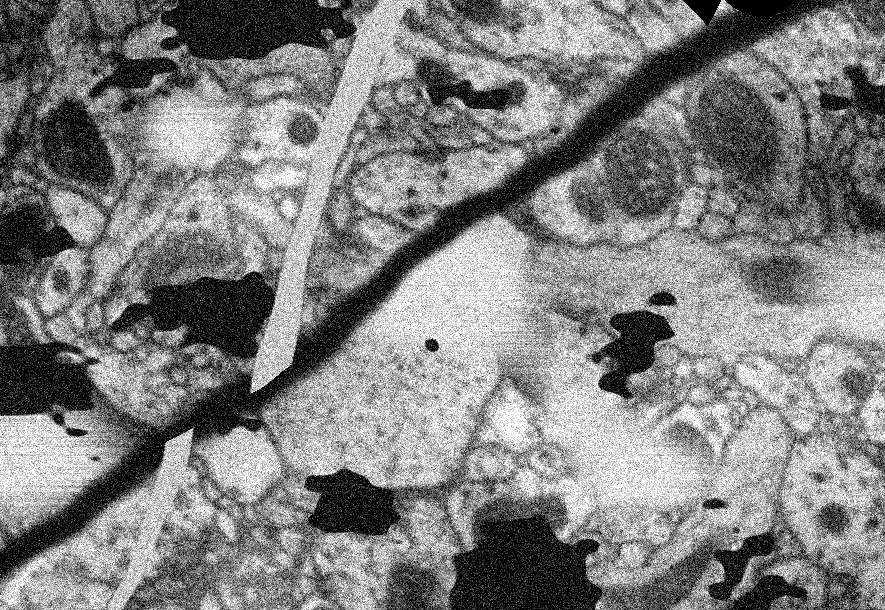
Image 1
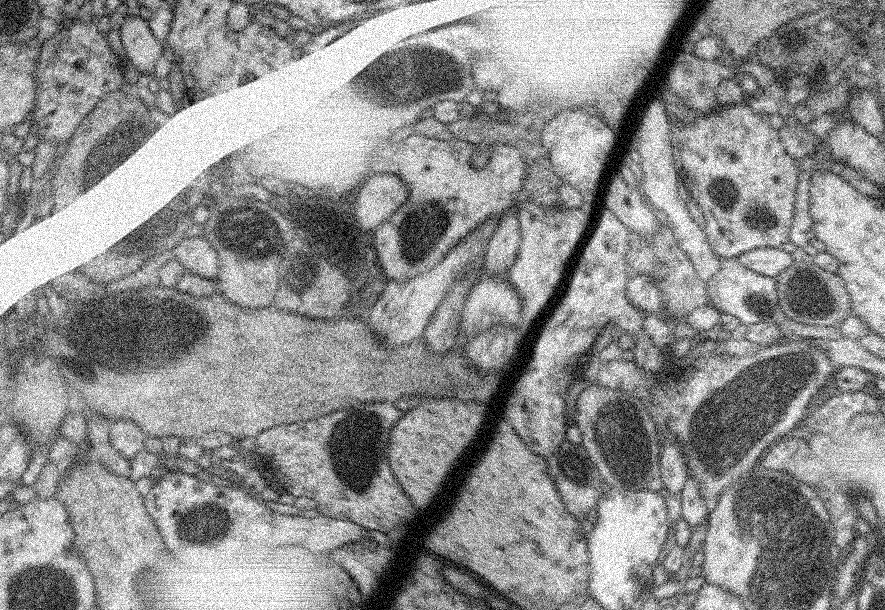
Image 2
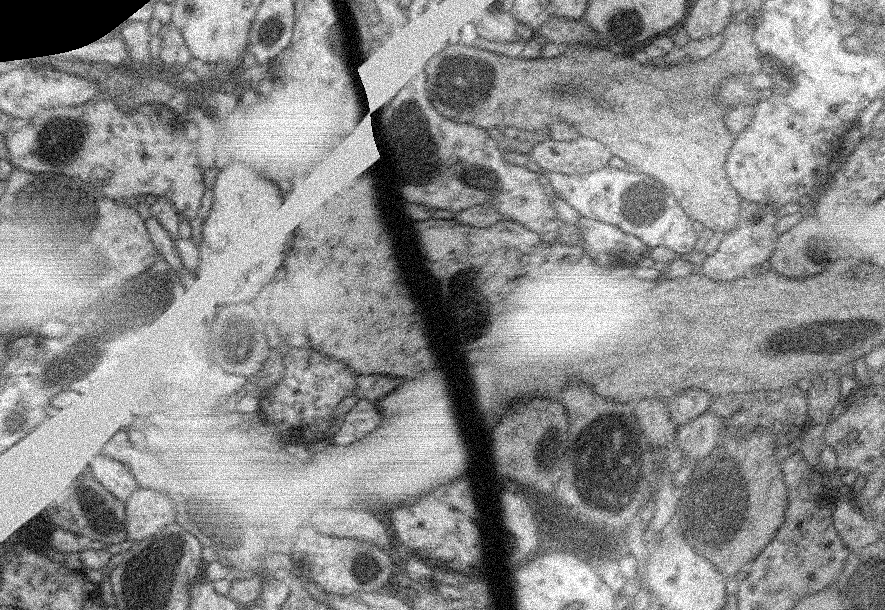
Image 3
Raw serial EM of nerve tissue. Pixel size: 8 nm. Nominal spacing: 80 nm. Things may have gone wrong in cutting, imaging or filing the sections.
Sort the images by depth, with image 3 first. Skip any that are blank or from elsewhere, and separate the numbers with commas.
3, 1, 2

